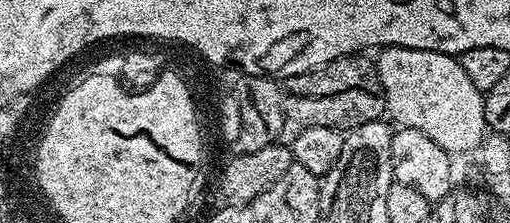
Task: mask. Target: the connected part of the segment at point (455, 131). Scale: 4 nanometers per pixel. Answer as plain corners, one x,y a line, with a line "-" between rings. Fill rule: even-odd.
383,47
376,52
375,66
385,94
385,105
388,114
393,114
394,124
427,133
435,145
450,153
473,153
481,146
481,140
487,134
483,113
485,97
471,85
471,77
463,73
454,56
423,49

